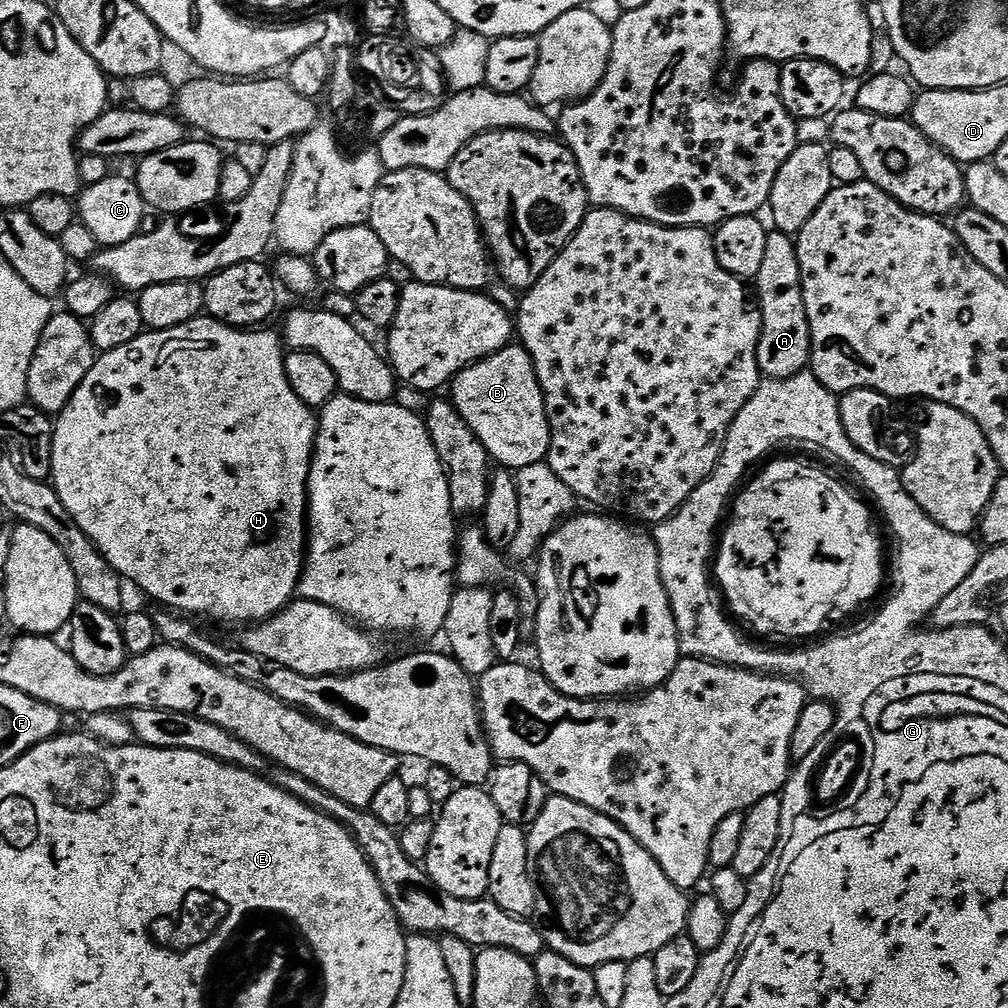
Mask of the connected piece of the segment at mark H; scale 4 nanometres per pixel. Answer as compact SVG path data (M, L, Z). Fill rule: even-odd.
M201 314L196 319L186 322L182 326L174 326L170 330L162 330L161 332L145 330L140 333L138 338L134 338L134 342L126 342L126 346L118 346L118 350L110 350L97 355L90 374L86 374L86 378L82 378L82 386L78 386L78 390L74 390L70 402L55 417L52 430L54 454L52 455L50 483L55 488L58 498L62 498L62 506L66 506L66 510L70 510L70 518L74 518L74 522L78 522L78 526L90 537L96 549L110 562L110 566L114 566L114 570L119 572L125 581L131 582L133 580L146 595L153 596L165 609L175 610L180 614L191 614L193 617L209 616L212 620L221 620L224 624L240 624L239 626L251 626L272 619L283 608L288 607L297 595L300 587L300 575L304 573L306 559L308 468L312 465L312 452L316 449L316 429L318 427L317 413L308 408L306 402L302 402L302 398L298 398L298 394L294 394L294 390L286 378L286 370L284 369L286 348L282 343L281 333L279 331L260 331L264 330L234 328L230 324L224 324L221 320L212 319L207 314Z

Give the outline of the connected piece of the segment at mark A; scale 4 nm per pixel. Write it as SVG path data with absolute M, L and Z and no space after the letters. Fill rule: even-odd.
M769 231L762 270L754 281L762 314L762 330L758 342L758 366L761 377L785 380L805 371L812 359L810 322L806 318L806 302L802 298L802 274L798 270L796 242L785 232Z

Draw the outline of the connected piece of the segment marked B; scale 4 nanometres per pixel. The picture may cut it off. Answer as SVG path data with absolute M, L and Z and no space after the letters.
M519 343L498 350L485 360L464 368L453 378L450 399L462 418L474 430L478 442L501 469L519 470L543 464L550 450L550 426L544 395L530 354Z

